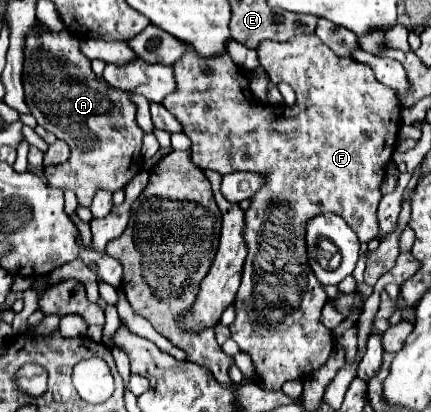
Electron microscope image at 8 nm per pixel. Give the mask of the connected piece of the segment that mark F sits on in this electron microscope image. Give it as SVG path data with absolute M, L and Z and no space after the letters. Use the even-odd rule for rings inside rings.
M295 36L295 40L289 40L289 42L283 42L283 44L279 44L279 42L261 42L261 44L259 44L259 46L257 46L257 54L259 54L259 62L261 62L261 66L265 66L265 70L267 70L267 74L269 74L269 78L271 78L271 82L285 82L285 84L289 84L289 86L291 86L291 88L293 88L293 90L295 90L295 94L297 94L297 104L295 104L295 106L293 106L293 108L291 108L291 110L289 110L289 116L287 116L287 128L275 128L275 122L277 122L277 120L279 120L279 116L262 116L262 108L265 108L265 107L266 107L266 108L268 108L268 107L269 107L269 106L262 106L262 107L260 107L260 112L259 112L259 116L237 116L237 100L235 100L235 86L221 86L221 74L205 74L205 58L201 58L201 56L199 56L199 54L197 54L197 52L195 52L195 50L193 50L193 48L187 48L187 52L185 52L185 56L183 56L183 58L181 58L181 60L179 60L179 62L175 62L175 66L173 66L173 68L175 68L175 78L177 78L177 84L179 84L179 88L177 88L177 90L175 90L175 92L173 92L173 96L167 96L167 98L165 98L165 100L163 100L163 106L165 106L165 108L167 108L167 110L169 110L169 112L171 112L171 114L173 114L173 116L175 116L175 118L177 118L177 120L179 120L179 124L181 124L181 126L183 126L183 132L185 132L185 134L187 134L187 136L189 136L189 138L191 138L191 142L193 142L193 146L191 146L191 154L193 154L193 162L195 162L195 164L197 164L197 166L201 166L201 168L209 168L209 170L219 170L219 172L235 172L235 170L245 170L245 172L259 172L259 174L263 174L263 176L267 176L267 182L265 182L265 186L263 186L263 188L261 188L261 190L259 190L259 192L257 192L257 194L255 194L255 196L253 196L253 198L251 198L251 206L249 206L249 210L247 210L247 212L245 212L245 214L247 214L247 218L245 218L245 220L247 220L247 224L245 224L245 240L247 240L247 248L249 248L249 254L247 254L247 260L245 260L245 266L243 266L243 282L241 282L241 286L245 286L245 284L253 284L253 286L255 286L255 288L253 288L253 294L255 294L255 312L259 312L259 318L247 318L247 304L251 304L251 300L253 300L253 296L251 296L251 298L247 298L247 300L239 300L239 296L237 296L237 300L235 300L235 306L237 306L237 322L233 322L233 324L231 324L231 326L229 326L229 328L231 328L231 338L233 338L233 340L235 340L235 342L237 342L237 346L239 346L239 348L241 348L241 350L245 350L245 352L247 352L247 342L253 342L253 366L255 366L255 374L257 374L257 378L259 378L259 382L257 382L257 384L259 384L259 388L263 388L263 390L281 390L281 386L283 386L283 384L285 384L285 382L287 382L287 380L299 380L299 378L307 378L307 376L309 376L309 374L311 374L311 372L315 372L315 368L321 368L321 366L323 366L323 364L325 364L325 362L327 362L327 358L329 358L329 354L331 354L331 350L333 350L333 346L335 346L335 342L333 342L333 332L331 332L331 330L327 330L327 328L323 328L323 324L321 324L321 320L319 320L319 316L321 316L321 308L323 308L323 306L325 306L325 302L327 302L327 294L325 294L325 290L323 290L323 286L321 286L321 284L319 284L319 280L317 280L317 278L315 278L315 274L313 274L313 272L311 272L311 266L309 266L309 264L307 264L307 254L305 254L305 244L303 244L303 224L305 224L305 222L307 222L307 220L309 220L309 218L311 218L311 216L315 216L315 214L319 214L319 212L335 212L335 214L339 214L339 216L343 216L343 218L345 218L345 220L347 220L347 224L349 224L349 226L351 226L351 228L353 228L353 232L355 232L355 234L357 234L357 236L359 236L359 240L361 240L361 242L369 242L369 240L373 240L373 238L377 238L377 236L379 236L379 222L377 222L377 204L379 204L379 200L381 200L381 196L383 196L383 194L381 194L381 188L379 188L379 186L381 186L381 182L383 182L383 178L385 178L385 170L387 170L387 164L389 164L389 162L391 162L391 156L393 156L393 150L395 150L395 144L397 144L397 132L399 132L399 124L401 124L401 120L399 120L399 110L401 110L401 106L399 106L399 100L397 100L397 96L395 96L395 94L393 94L393 90L389 90L389 88L387 88L387 86L385 86L385 84L381 84L381 82L379 82L379 80L375 80L375 74L371 74L371 66L367 66L367 64L361 64L361 62L355 62L355 60L351 60L351 58L339 58L339 60L335 60L335 56L331 56L331 48L329 48L329 46L325 46L325 44L323 44L323 42L321 42L321 40L319 40L319 38L317 38L317 36ZM287 312L289 312L289 318L285 318L285 320L283 320L283 316L287 316ZM263 320L283 320L283 322L279 322L279 324L275 324L275 322L263 322Z

